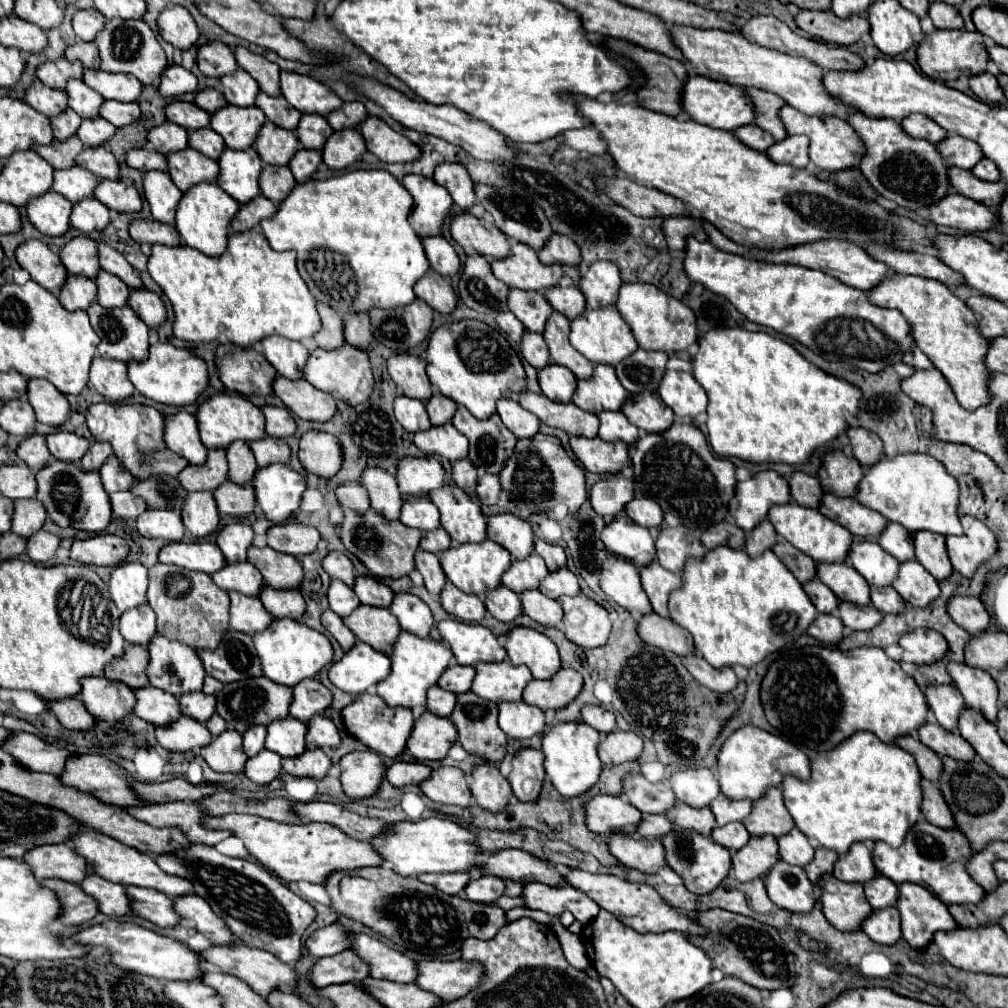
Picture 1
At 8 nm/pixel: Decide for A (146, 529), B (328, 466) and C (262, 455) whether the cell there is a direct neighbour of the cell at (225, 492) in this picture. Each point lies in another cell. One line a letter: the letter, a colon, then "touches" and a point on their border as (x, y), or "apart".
A: apart
B: apart
C: apart

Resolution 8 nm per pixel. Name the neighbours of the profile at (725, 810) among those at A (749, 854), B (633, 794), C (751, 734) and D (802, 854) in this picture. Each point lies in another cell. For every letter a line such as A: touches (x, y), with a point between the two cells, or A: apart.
A: apart
B: apart
C: touches (736, 800)
D: apart

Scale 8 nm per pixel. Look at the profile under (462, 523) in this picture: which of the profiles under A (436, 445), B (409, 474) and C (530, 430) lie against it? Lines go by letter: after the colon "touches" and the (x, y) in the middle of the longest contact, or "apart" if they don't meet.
A: apart
B: touches (435, 489)
C: apart

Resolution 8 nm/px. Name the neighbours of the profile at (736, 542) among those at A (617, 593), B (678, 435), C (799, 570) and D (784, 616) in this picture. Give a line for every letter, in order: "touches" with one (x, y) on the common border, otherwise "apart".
A: apart
B: touches (714, 524)
C: apart
D: touches (727, 546)

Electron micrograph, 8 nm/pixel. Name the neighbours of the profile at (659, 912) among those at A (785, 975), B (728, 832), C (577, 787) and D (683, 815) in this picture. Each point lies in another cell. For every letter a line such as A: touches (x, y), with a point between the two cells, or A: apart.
A: touches (701, 928)
B: apart
C: apart
D: apart

